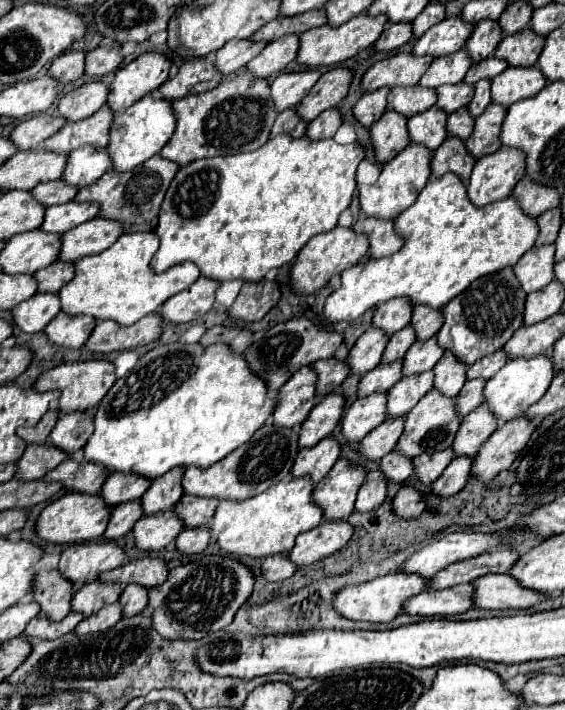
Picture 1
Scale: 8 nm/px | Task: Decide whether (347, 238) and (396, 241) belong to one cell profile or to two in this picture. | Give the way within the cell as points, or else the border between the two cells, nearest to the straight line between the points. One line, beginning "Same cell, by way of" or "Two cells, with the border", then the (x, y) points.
Two cells, with the border (352, 227), (357, 233), (364, 233), (368, 235), (370, 241), (368, 256)

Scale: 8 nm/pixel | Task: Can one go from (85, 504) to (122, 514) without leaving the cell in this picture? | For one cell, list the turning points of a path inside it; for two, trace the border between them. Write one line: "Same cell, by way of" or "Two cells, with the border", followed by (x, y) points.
Two cells, with the border (101, 539), (102, 536), (105, 534), (106, 528), (108, 527), (113, 507)

